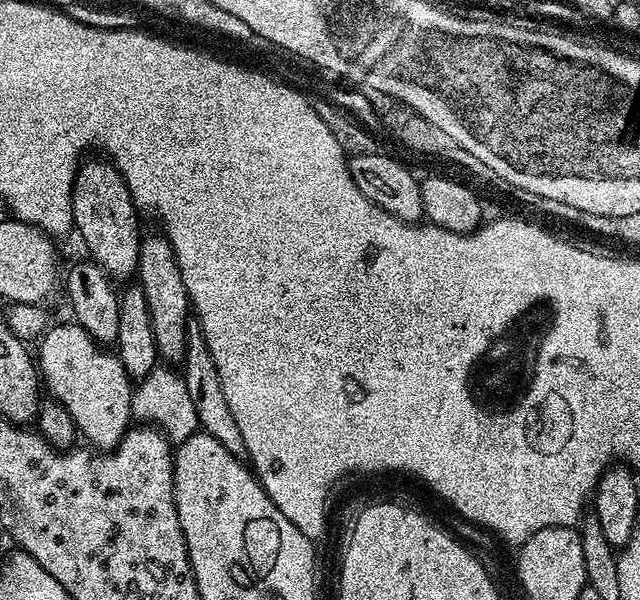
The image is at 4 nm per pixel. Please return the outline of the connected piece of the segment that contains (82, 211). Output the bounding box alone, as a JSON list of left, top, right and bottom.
[73,160,141,280]

